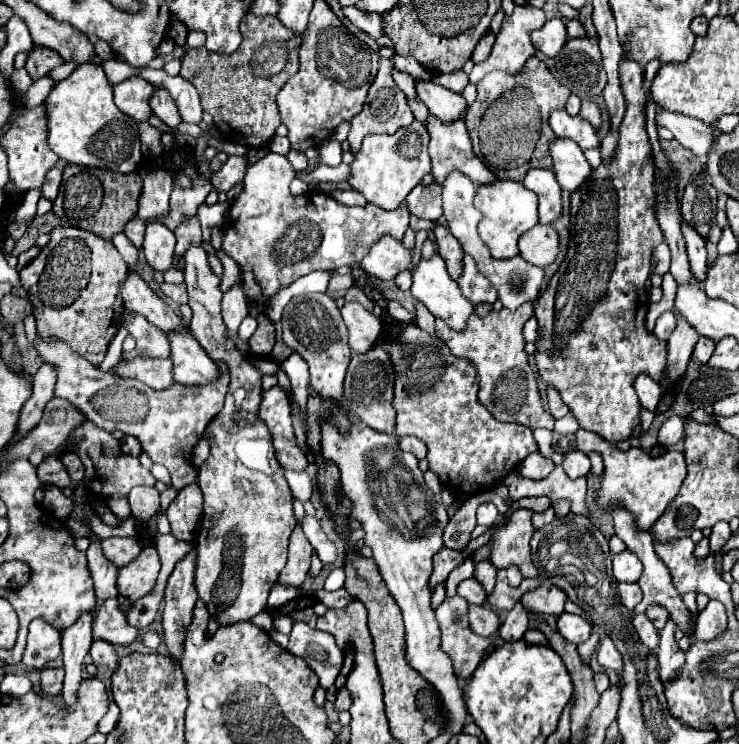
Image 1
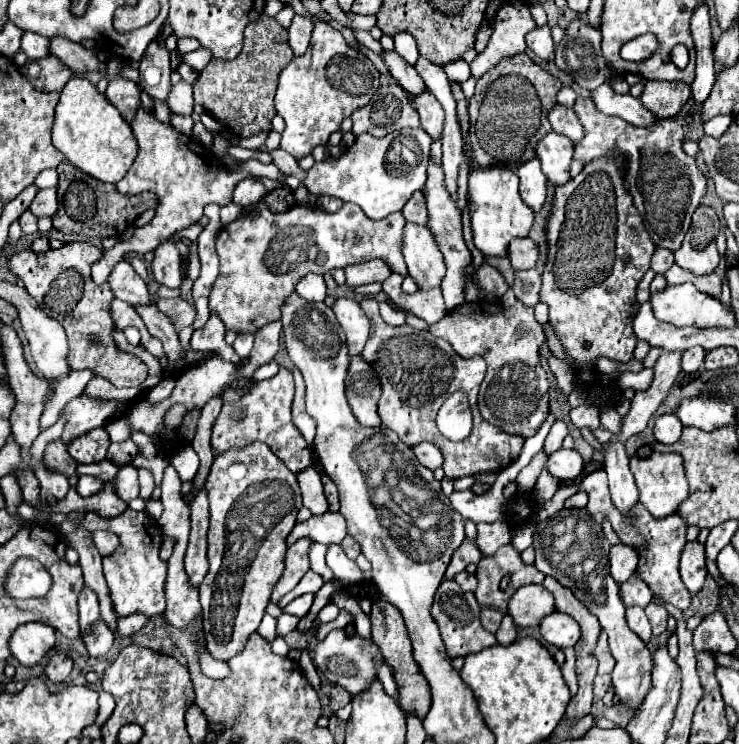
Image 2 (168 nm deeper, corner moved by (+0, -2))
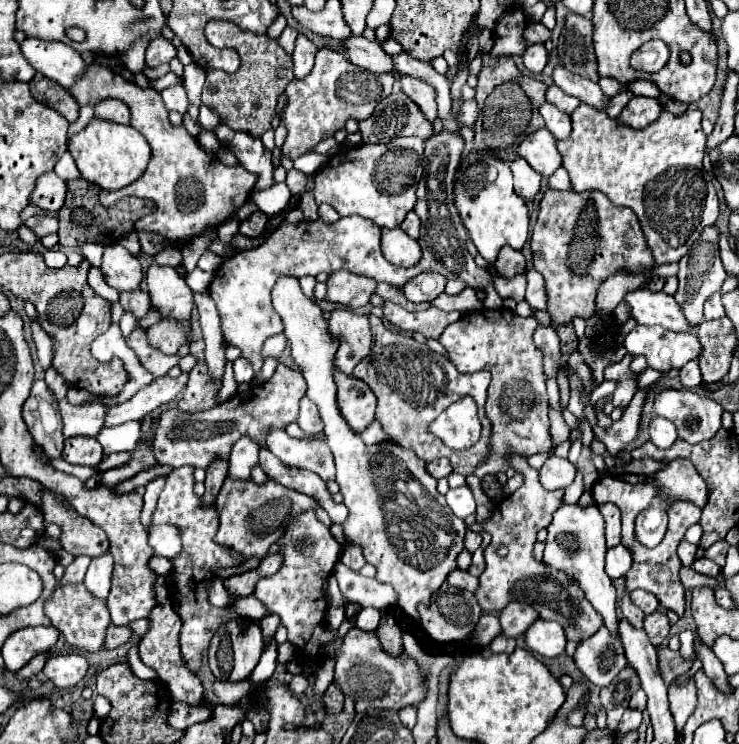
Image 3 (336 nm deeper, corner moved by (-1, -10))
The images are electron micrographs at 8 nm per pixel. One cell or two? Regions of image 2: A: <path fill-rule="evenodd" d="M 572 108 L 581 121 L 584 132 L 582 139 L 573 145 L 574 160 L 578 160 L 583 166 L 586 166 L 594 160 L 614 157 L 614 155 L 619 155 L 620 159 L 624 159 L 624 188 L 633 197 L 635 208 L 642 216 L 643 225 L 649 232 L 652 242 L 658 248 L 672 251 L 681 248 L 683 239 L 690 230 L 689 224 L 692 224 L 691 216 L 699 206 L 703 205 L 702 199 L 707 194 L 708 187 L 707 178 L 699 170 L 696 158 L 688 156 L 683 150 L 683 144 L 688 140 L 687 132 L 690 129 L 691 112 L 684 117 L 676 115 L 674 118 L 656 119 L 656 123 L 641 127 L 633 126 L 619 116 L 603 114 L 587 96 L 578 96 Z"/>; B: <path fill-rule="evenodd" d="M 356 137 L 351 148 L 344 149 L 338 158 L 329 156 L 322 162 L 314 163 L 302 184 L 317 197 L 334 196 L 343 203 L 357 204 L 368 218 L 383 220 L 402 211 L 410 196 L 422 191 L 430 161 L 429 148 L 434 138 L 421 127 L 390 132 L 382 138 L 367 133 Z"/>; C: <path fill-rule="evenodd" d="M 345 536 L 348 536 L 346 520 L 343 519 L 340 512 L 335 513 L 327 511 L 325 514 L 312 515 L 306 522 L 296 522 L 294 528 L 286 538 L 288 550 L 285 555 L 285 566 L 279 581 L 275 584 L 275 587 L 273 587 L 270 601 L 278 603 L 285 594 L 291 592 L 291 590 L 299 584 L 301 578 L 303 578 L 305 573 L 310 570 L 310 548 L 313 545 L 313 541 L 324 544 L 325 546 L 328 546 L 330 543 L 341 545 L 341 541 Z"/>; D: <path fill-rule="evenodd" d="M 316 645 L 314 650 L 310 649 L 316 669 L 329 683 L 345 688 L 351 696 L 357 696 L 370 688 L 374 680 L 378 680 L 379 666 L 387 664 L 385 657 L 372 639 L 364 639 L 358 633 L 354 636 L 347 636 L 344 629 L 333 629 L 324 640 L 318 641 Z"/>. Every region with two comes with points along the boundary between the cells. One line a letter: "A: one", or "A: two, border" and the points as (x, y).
A: one
B: one
C: two, border (314, 540), (306, 536), (299, 537), (288, 547)
D: one

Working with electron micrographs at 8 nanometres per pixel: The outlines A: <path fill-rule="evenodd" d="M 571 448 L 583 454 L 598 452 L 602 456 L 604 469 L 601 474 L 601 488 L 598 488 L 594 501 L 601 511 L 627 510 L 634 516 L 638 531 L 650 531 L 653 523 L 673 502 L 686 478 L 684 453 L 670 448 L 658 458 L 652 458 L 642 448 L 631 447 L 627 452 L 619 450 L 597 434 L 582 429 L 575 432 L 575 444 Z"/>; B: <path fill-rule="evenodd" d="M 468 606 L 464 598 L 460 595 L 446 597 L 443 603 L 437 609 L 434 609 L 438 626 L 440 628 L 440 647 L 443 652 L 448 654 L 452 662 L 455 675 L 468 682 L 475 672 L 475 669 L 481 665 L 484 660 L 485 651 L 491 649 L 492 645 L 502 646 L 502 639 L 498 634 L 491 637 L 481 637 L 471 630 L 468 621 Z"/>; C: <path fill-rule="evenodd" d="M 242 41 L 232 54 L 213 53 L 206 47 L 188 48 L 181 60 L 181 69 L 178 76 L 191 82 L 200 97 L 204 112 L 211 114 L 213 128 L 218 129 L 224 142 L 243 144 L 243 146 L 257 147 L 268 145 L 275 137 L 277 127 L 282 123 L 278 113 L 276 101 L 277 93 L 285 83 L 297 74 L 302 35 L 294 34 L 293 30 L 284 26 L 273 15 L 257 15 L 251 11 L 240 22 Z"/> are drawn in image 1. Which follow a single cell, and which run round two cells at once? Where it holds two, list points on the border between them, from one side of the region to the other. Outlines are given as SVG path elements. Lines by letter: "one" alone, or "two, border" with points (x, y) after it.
A: one
B: one
C: one

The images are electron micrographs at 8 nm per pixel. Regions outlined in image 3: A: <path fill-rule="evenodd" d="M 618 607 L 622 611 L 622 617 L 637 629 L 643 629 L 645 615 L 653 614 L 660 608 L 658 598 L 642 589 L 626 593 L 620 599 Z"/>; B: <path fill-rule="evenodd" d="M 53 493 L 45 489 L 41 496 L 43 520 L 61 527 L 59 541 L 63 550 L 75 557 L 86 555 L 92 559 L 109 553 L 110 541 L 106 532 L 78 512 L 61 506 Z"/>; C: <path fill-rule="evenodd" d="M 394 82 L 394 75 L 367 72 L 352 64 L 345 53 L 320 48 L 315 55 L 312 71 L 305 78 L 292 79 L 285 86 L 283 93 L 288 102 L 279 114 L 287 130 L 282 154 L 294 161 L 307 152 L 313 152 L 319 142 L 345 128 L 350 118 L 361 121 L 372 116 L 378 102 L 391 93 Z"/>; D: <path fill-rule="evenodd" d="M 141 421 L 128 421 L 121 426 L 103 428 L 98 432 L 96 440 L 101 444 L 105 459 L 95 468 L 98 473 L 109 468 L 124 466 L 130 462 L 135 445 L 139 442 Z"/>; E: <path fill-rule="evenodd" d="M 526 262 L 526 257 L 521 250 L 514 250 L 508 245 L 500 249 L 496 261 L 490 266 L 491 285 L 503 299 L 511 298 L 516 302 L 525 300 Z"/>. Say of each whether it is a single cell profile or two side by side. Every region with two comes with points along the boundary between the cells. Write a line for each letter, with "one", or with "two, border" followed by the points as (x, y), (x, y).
A: two, border (629, 593), (629, 599), (645, 614)
B: one
C: one
D: two, border (131, 454), (128, 451), (118, 451), (105, 455)
E: two, border (492, 272), (494, 271), (505, 277), (524, 274)

